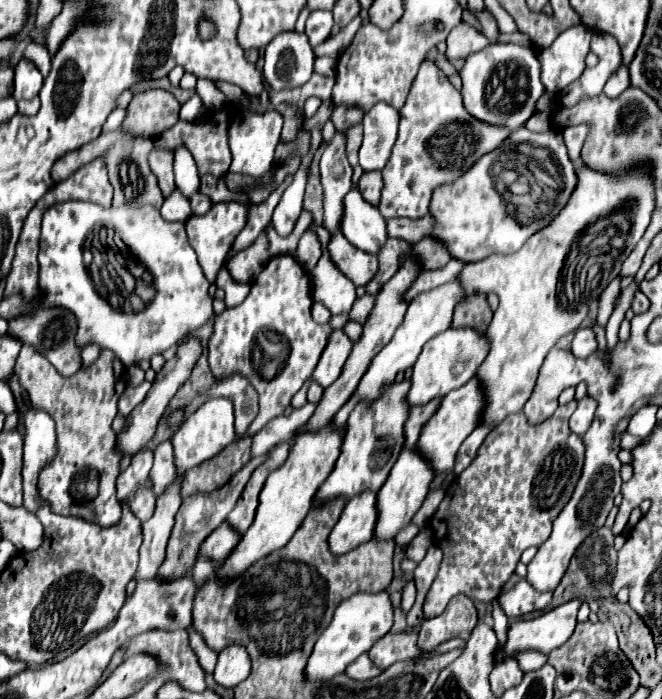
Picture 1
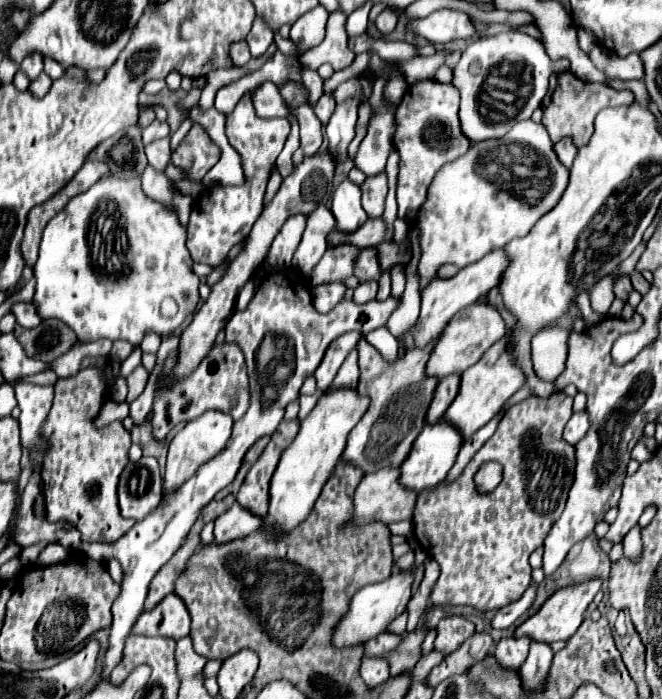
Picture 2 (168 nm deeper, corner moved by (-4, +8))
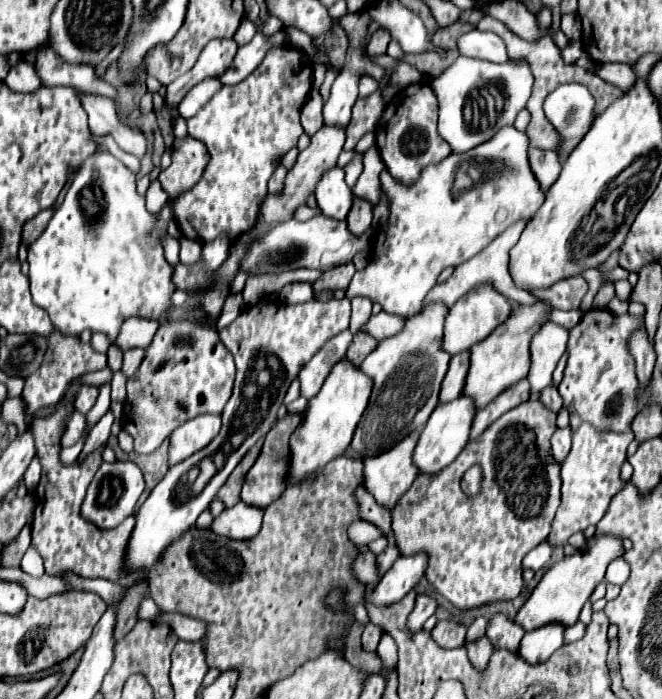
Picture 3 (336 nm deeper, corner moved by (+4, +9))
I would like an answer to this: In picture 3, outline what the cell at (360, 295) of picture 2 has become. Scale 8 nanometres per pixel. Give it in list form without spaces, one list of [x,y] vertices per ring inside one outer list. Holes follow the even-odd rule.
[[[508,125],[502,127],[490,141],[474,147],[472,151],[450,153],[444,161],[424,167],[412,185],[392,179],[388,169],[384,169],[380,173],[380,181],[390,211],[386,219],[386,237],[382,245],[374,247],[374,257],[366,269],[354,273],[346,295],[368,297],[372,303],[380,303],[382,311],[404,319],[418,315],[422,311],[424,297],[436,285],[438,275],[446,267],[458,267],[468,261],[512,223],[532,217],[544,203],[544,191],[528,167],[526,151],[526,133],[520,133]],[[466,159],[500,163],[502,169],[494,171],[492,179],[480,181],[472,189],[454,195],[452,185],[456,179],[456,169]]]

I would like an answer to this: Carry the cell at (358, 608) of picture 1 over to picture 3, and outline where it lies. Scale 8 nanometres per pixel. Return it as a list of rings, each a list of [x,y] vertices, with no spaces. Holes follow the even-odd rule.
[[[416,553],[410,557],[398,557],[396,563],[388,569],[388,573],[382,577],[378,587],[370,595],[372,605],[392,605],[408,595],[410,589],[418,585],[424,571],[428,567],[428,555]]]

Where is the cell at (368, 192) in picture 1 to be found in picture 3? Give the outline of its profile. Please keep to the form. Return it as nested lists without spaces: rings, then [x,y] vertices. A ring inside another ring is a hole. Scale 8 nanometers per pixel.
[[[354,199],[354,205],[346,217],[348,231],[352,235],[362,235],[372,225],[372,205],[362,199]]]

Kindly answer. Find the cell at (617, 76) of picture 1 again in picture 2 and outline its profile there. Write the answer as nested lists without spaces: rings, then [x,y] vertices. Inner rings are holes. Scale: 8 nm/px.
[[[596,46],[590,54],[590,60],[594,66],[604,72],[610,80],[642,80],[644,78],[644,66],[638,54],[628,54],[628,56],[618,56],[614,52],[604,50],[602,46]]]

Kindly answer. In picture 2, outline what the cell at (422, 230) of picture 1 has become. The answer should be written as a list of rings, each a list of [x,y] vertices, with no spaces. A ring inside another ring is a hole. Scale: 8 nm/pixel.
[[[382,216],[368,220],[364,226],[360,226],[354,234],[344,234],[344,232],[336,232],[332,230],[332,244],[356,244],[358,248],[368,248],[368,246],[378,246],[380,242],[384,242],[386,236],[386,222]]]

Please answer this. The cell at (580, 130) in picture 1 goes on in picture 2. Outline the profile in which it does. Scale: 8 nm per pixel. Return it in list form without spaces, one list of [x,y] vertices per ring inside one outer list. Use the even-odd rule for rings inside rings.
[[[562,138],[560,142],[556,142],[556,154],[560,156],[560,160],[564,160],[564,164],[568,164],[568,166],[572,166],[572,160],[576,158],[576,152],[578,152],[578,148],[574,146],[574,142],[572,142],[572,138]]]

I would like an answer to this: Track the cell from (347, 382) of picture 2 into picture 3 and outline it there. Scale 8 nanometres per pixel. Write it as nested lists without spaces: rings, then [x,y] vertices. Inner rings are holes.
[[[360,329],[360,331],[354,335],[354,341],[352,341],[346,357],[352,359],[352,363],[360,365],[376,347],[378,347],[378,339],[374,339],[370,333],[366,333],[366,331]]]

